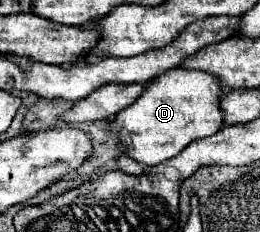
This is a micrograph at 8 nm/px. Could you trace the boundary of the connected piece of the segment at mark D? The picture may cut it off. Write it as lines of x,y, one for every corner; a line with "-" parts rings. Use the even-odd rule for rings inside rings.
172,69
146,85
146,91
110,121
114,133
118,133
128,155
138,163
152,167
178,155
194,139
204,139
224,125
224,113
220,101
224,95
216,75
190,69

